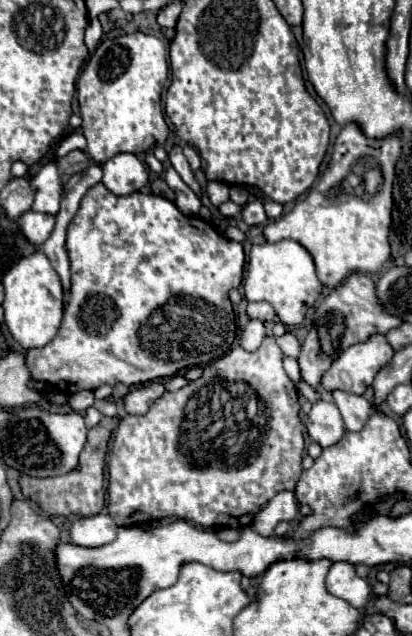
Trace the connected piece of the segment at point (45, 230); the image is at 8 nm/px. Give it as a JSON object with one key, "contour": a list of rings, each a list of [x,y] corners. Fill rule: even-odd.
{"contour":[[[28,210],[24,212],[24,216],[20,216],[20,228],[24,236],[36,246],[42,246],[46,242],[46,238],[54,230],[54,222],[56,222],[54,216],[48,216],[44,212],[34,212],[34,210]]]}

